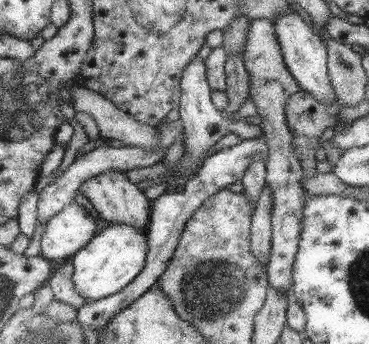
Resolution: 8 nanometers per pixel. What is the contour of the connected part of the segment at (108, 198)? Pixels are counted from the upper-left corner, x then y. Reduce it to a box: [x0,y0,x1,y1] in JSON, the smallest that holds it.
[82,171,150,233]

